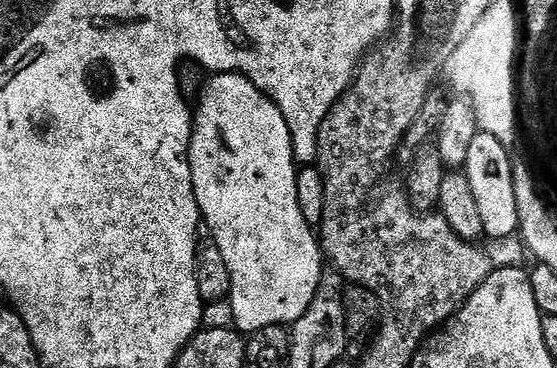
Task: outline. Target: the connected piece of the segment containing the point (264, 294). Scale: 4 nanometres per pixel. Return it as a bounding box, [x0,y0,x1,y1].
[190,73,324,332]

